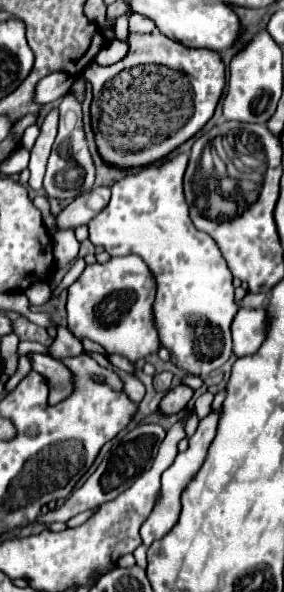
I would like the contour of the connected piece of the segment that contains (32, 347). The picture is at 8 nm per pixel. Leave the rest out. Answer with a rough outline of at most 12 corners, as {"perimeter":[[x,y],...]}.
{"perimeter":[[20,342],[19,356],[28,353],[49,354],[48,348],[37,342]]}

